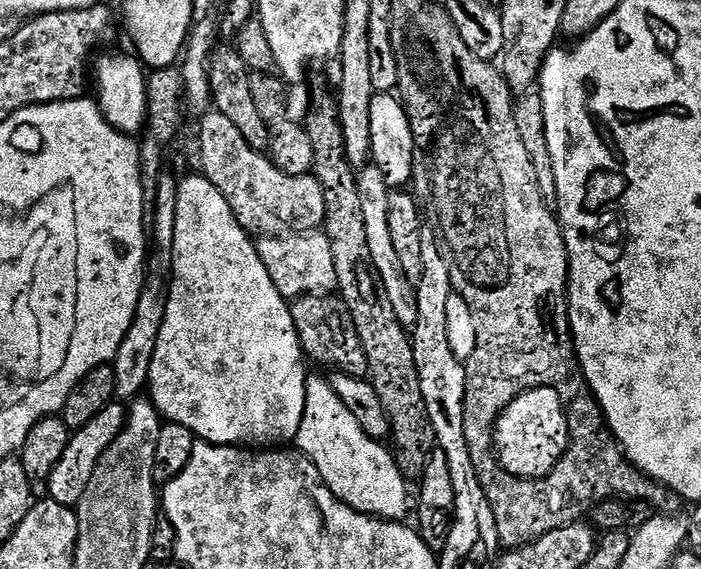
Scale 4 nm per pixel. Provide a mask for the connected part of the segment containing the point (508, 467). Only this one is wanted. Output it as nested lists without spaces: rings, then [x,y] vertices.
[[[529,389],[508,403],[494,432],[494,448],[501,466],[515,479],[543,479],[551,472],[565,446],[567,413],[551,390]]]

